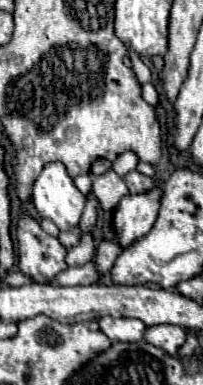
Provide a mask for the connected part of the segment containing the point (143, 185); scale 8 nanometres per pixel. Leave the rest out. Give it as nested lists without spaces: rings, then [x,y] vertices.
[[[131,170],[129,174],[125,174],[123,180],[125,180],[125,184],[127,184],[127,188],[129,188],[131,194],[145,192],[145,190],[149,190],[153,186],[153,178],[149,178],[145,174],[139,174],[137,170]]]

